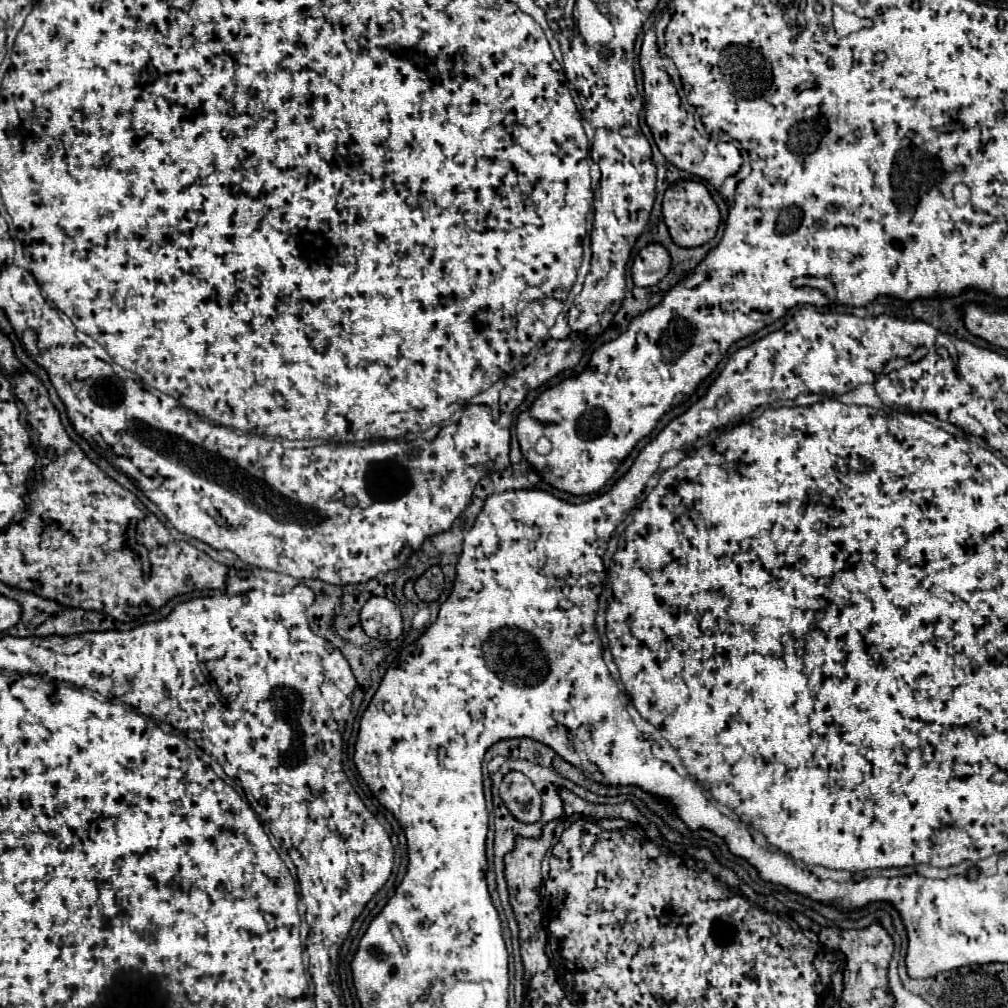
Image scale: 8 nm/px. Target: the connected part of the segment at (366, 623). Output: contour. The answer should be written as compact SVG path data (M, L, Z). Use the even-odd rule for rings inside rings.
M372 596L364 604L360 612L360 622L364 632L376 640L390 642L402 634L400 608L384 596Z

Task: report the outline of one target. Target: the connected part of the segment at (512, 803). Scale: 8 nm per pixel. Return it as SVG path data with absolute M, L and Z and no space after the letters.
M508 772L500 784L500 796L506 804L506 808L524 822L536 822L540 820L540 808L542 800L534 784L530 782L528 776L522 772Z

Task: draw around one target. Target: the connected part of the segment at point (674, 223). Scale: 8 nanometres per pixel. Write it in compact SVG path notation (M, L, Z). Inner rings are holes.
M678 180L668 186L662 200L662 216L674 244L682 248L694 248L694 246L706 244L716 236L716 230L720 224L720 212L716 202L712 200L704 184L694 180Z

